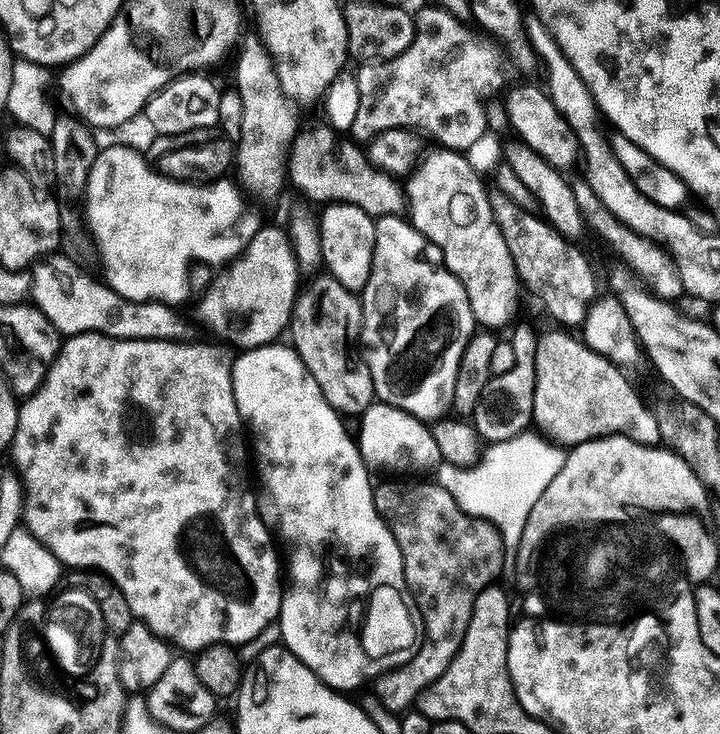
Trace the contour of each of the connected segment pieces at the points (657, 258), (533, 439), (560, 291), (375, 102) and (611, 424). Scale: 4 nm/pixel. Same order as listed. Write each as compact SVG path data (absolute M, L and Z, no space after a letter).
M583 178L573 179L571 186L574 190L574 198L580 207L580 212L584 216L585 225L591 231L593 228L624 259L621 261L625 265L632 268L645 281L650 282L651 287L658 290L658 295L663 300L679 301L679 296L683 297L685 291L682 286L682 274L678 272L678 266L672 261L672 255L664 251L656 241L647 240L646 237L640 236L634 230L626 227L621 220L614 218L614 214L610 214L610 210L606 210L606 206L602 206L598 194L594 194L594 190L590 190L587 180Z
M527 430L508 441L489 443L480 458L467 467L441 463L438 468L438 483L452 495L454 502L468 515L491 524L508 550L518 548L527 515L550 480L562 469L566 455L559 443L543 440L533 432Z
M499 194L491 197L492 213L500 227L502 238L512 255L519 281L538 299L544 308L557 320L557 325L583 325L588 309L597 299L596 276L588 260L575 248L571 239L565 238L539 215L522 210Z
M429 6L420 13L417 11L414 19L416 36L410 46L402 50L402 54L389 60L364 62L357 67L360 69L355 69L354 75L358 82L358 114L354 114L351 135L357 141L367 142L379 132L391 128L436 128L436 140L440 143L437 145L448 150L468 150L464 148L474 147L488 128L488 108L484 105L484 99L488 92L499 86L500 67L503 66L505 57L496 53L497 45L491 39L485 38L475 27L467 28L469 25L465 21L459 20L443 8Z
M571 331L540 332L536 342L536 381L533 386L533 414L536 424L542 424L555 441L566 446L585 444L587 440L599 440L601 436L622 435L639 444L661 443L660 423L651 410L644 405L636 388L627 380L625 373L584 343L571 336Z

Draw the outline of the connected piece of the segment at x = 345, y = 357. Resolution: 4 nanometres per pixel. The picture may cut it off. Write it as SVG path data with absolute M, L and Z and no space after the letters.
M327 274L316 276L299 289L292 311L290 336L300 360L310 370L314 382L322 390L326 402L341 414L363 414L374 402L376 391L370 378L368 363L358 351L360 330L364 323L362 300L357 293L346 290L342 282Z

